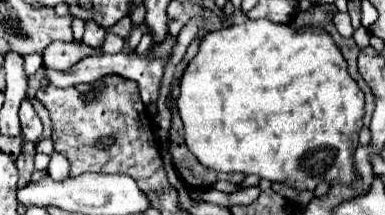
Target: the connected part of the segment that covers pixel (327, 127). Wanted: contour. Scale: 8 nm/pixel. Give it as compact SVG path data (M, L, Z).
M255 19L245 21L241 25L233 25L229 29L219 29L213 33L207 33L199 45L199 53L191 59L191 63L185 69L185 75L181 79L181 95L177 99L179 115L185 125L185 145L189 151L199 159L201 165L223 171L223 173L247 173L247 175L259 175L263 179L269 179L273 183L287 183L295 189L315 189L319 183L353 183L357 179L357 173L353 173L353 153L357 147L357 133L363 127L363 91L359 85L351 79L347 73L347 63L339 51L339 47L333 43L331 35L321 27L301 27L293 29L289 25L279 25L267 19Z

